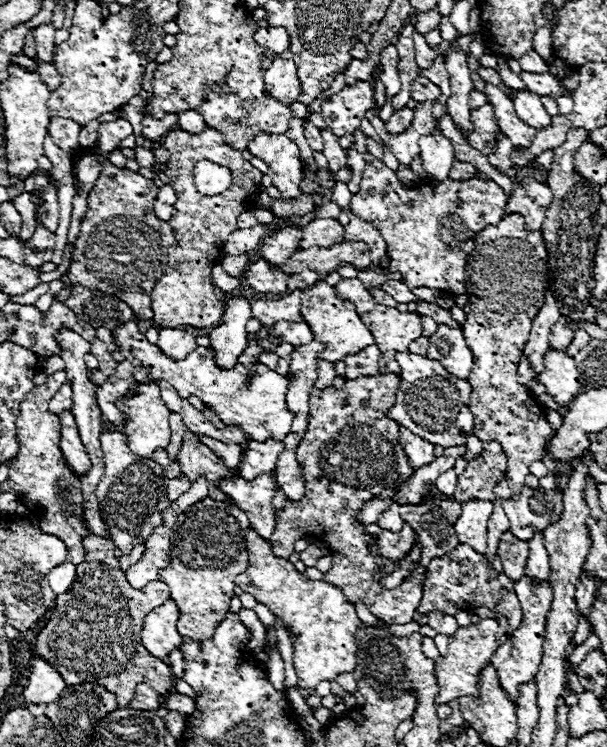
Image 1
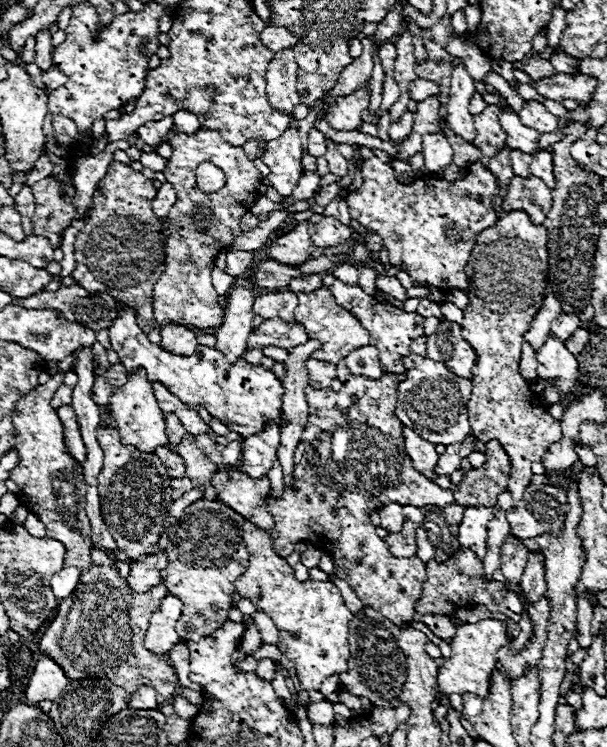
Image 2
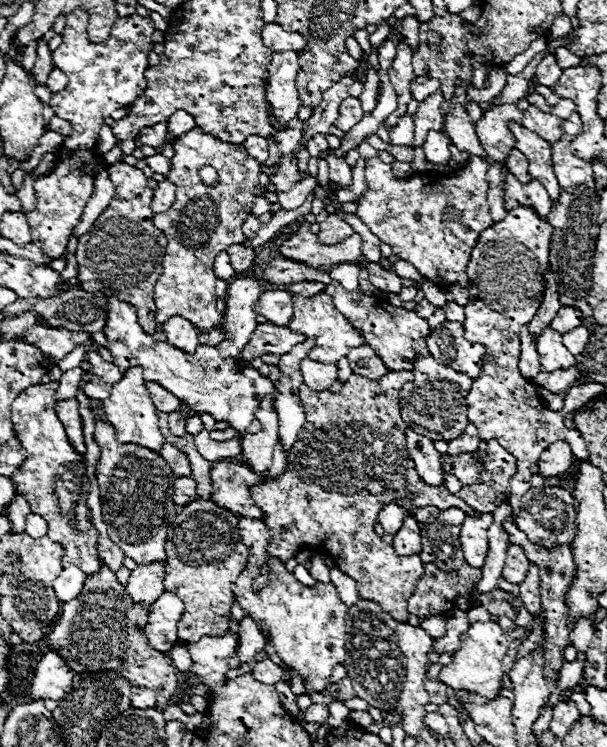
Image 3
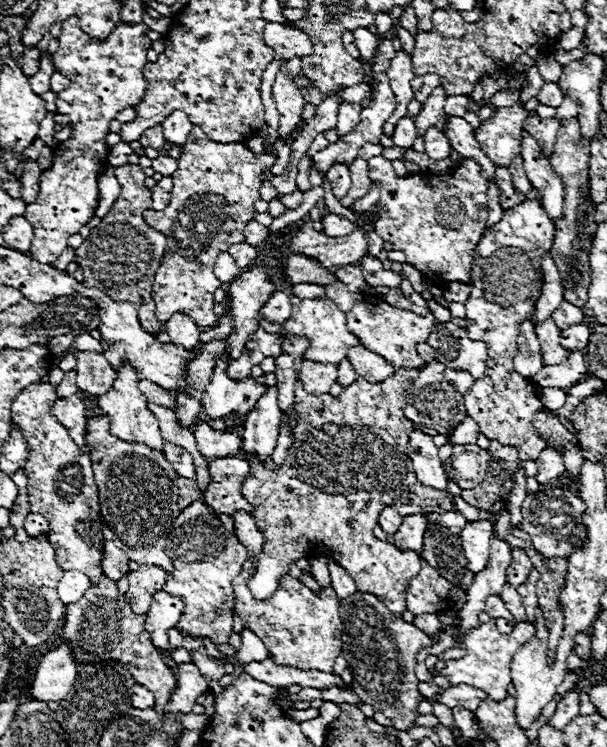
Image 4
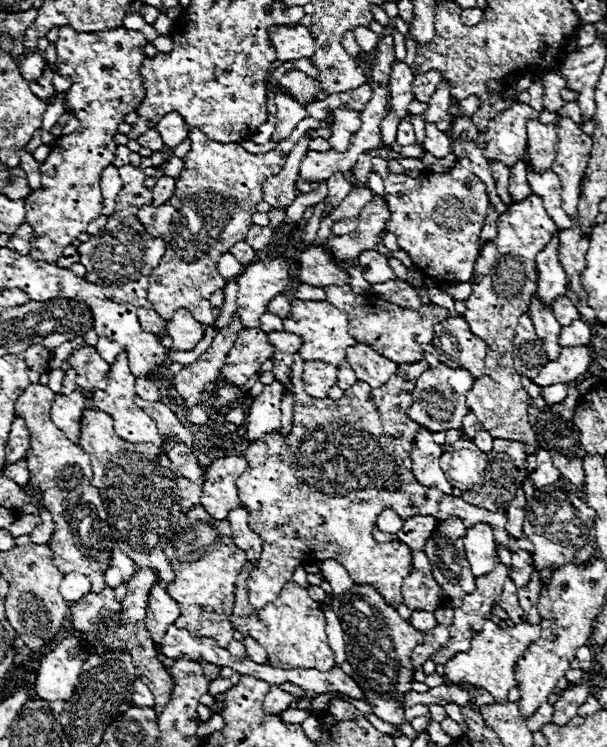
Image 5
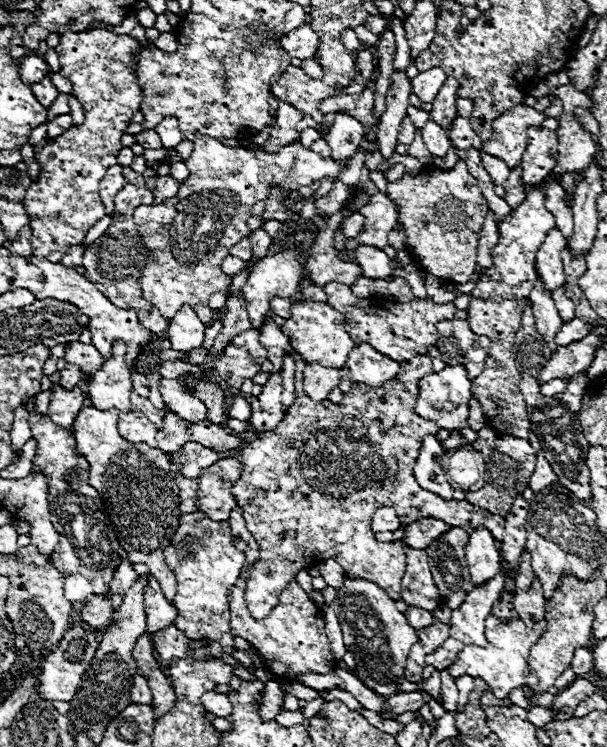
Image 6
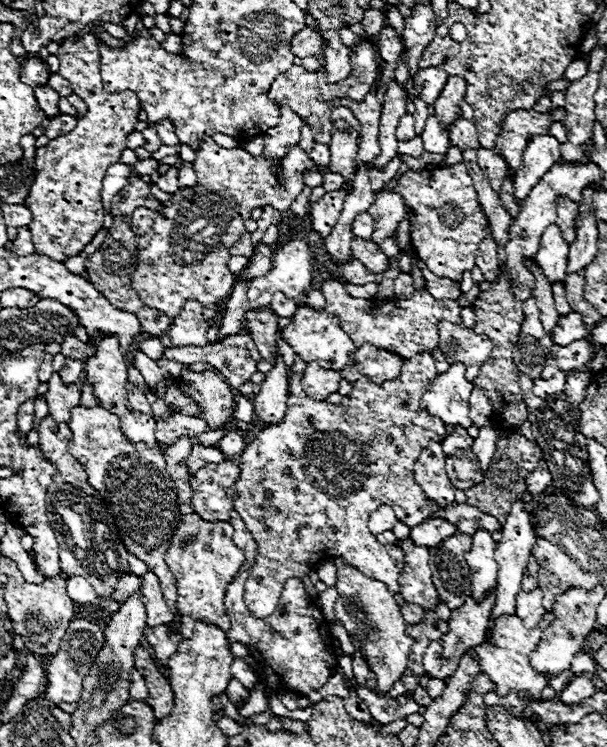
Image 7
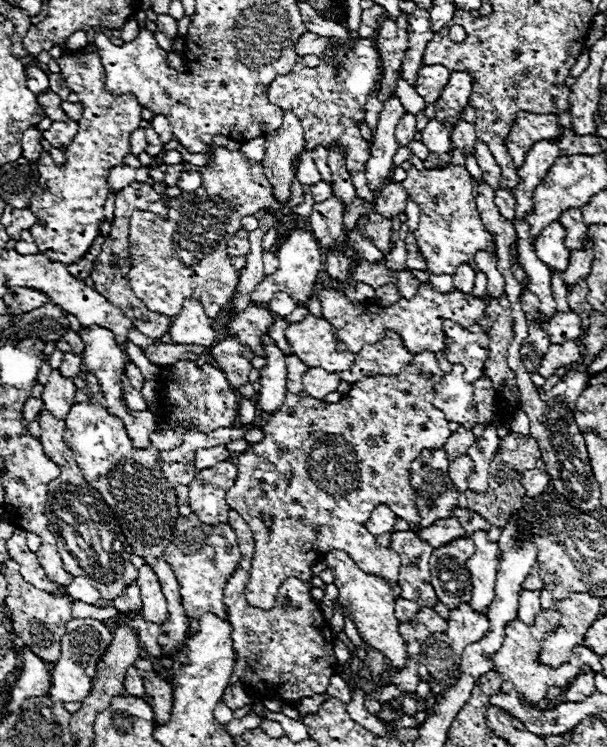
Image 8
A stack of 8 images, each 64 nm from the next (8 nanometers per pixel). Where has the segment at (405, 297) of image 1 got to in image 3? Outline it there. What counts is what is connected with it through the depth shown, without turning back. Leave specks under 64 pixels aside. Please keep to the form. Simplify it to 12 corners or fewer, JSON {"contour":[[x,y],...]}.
{"contour":[[368,262],[370,282],[400,294],[400,278],[376,262]]}

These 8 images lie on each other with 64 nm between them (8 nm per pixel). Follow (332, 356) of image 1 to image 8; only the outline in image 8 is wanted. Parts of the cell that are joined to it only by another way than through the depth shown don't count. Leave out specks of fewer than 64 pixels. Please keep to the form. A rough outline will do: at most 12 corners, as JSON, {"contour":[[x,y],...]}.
{"contour":[[306,314],[286,340],[308,368],[342,372],[352,352],[338,352],[326,318]]}

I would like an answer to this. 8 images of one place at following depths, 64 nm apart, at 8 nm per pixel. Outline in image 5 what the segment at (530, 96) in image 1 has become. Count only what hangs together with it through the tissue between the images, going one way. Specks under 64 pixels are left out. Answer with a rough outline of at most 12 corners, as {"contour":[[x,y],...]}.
{"contour":[[526,122],[530,168],[554,162],[556,124]]}

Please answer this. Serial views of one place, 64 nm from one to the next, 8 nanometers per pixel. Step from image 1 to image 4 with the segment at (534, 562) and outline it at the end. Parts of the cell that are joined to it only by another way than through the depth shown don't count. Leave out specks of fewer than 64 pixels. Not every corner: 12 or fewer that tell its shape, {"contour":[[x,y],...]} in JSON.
{"contour":[[530,570],[518,594],[530,622],[536,620],[538,570]]}

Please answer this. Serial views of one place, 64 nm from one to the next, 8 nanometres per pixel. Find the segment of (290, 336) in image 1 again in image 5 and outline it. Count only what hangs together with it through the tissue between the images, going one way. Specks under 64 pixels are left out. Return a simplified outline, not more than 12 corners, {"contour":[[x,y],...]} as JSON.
{"contour":[[260,328],[242,330],[220,376],[246,384],[274,346]]}

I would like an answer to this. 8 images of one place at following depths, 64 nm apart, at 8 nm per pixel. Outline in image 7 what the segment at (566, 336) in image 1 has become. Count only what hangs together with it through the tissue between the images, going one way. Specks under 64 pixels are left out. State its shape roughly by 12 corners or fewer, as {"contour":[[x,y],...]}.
{"contour":[[552,284],[556,310],[560,316],[572,312],[566,296],[564,284]]}

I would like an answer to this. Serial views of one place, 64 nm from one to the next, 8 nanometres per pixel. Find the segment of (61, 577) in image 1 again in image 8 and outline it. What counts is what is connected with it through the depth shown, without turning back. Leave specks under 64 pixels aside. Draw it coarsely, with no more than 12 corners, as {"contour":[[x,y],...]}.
{"contour":[[78,576],[66,592],[80,602],[96,604],[98,590],[90,580]]}

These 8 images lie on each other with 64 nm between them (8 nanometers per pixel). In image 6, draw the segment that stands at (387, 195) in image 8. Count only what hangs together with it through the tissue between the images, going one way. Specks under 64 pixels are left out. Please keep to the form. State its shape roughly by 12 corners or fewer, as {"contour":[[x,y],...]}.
{"contour":[[378,192],[358,212],[364,230],[344,252],[360,244],[384,250],[398,220],[394,202]]}

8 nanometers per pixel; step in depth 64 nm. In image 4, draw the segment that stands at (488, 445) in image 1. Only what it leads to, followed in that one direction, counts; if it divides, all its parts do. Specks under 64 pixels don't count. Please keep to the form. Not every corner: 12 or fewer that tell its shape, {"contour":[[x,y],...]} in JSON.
{"contour":[[490,442],[486,478],[462,498],[486,512],[506,508],[518,450]]}

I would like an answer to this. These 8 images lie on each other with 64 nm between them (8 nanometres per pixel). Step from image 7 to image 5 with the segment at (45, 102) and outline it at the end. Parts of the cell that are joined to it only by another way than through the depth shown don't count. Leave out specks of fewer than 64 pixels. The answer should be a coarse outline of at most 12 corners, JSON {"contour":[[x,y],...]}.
{"contour":[[46,66],[42,76],[30,82],[38,98],[46,102],[54,94],[54,68]]}

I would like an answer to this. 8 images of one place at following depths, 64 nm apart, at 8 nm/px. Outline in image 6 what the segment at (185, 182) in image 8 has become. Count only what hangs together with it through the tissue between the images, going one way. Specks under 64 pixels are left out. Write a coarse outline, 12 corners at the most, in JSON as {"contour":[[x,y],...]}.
{"contour":[[182,160],[170,164],[170,176],[178,182],[188,178],[188,168]]}

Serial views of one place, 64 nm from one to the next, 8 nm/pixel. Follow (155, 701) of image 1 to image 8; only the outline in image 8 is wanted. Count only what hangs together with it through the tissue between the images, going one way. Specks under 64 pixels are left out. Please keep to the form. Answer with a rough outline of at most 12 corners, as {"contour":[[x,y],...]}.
{"contour":[[128,668],[126,690],[130,696],[146,696],[138,670]]}

